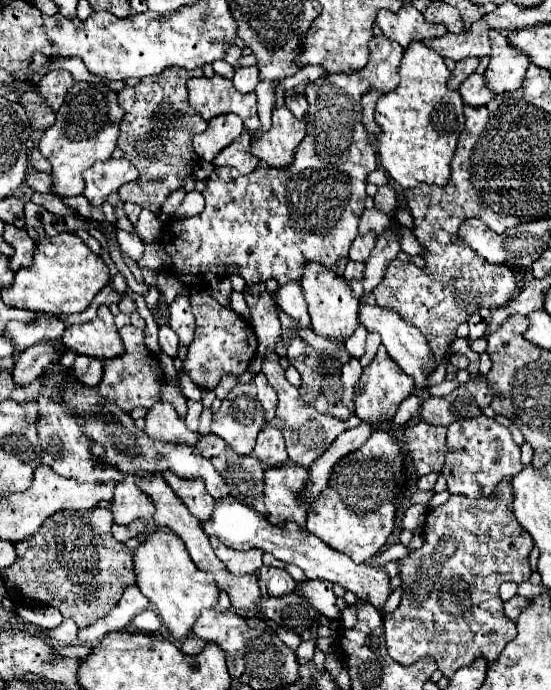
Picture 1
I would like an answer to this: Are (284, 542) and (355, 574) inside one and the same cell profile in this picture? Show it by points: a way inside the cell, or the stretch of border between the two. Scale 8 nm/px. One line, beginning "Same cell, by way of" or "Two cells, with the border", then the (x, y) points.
Same cell, by way of (343, 572)

